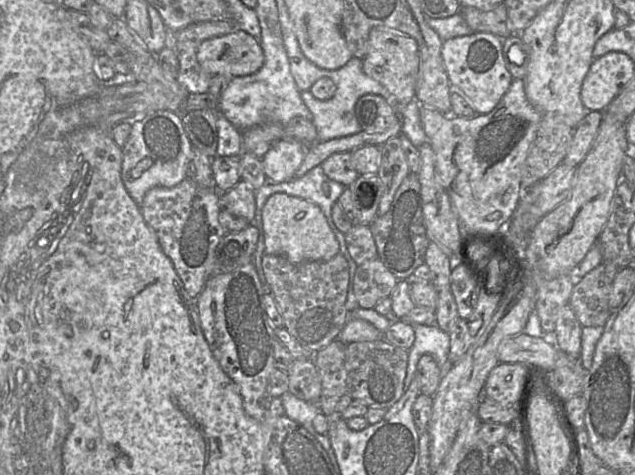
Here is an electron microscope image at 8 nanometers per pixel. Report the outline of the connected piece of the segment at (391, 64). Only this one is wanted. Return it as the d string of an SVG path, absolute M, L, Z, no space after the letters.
M374 29L369 34L362 61L364 73L380 83L397 102L408 104L415 101L419 54L414 39L397 30Z

